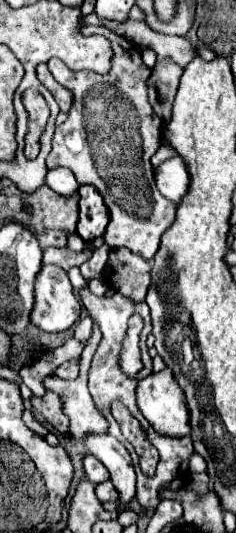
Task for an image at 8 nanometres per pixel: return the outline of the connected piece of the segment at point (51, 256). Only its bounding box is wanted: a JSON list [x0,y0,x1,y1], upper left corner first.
[44,245,92,267]

